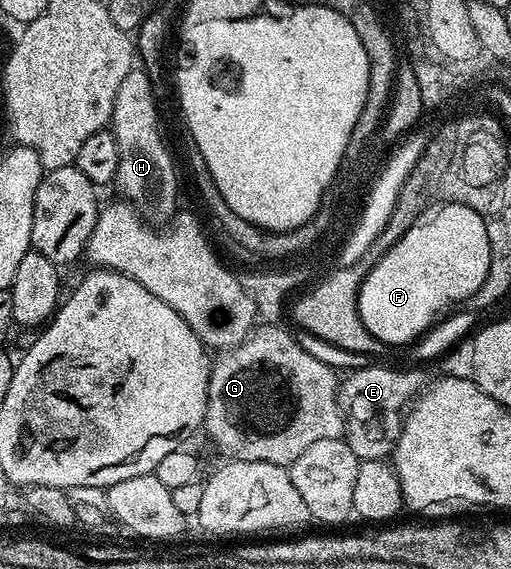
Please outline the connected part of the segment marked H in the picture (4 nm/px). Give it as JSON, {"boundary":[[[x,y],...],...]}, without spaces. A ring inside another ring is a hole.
{"boundary":[[[134,69],[126,73],[122,85],[118,85],[118,93],[114,97],[112,122],[110,130],[118,145],[118,169],[114,187],[121,191],[123,198],[131,203],[149,224],[164,225],[177,214],[176,198],[180,195],[180,183],[176,180],[176,163],[160,136],[160,119],[156,116],[156,95],[152,92],[154,81],[143,69]]]}

